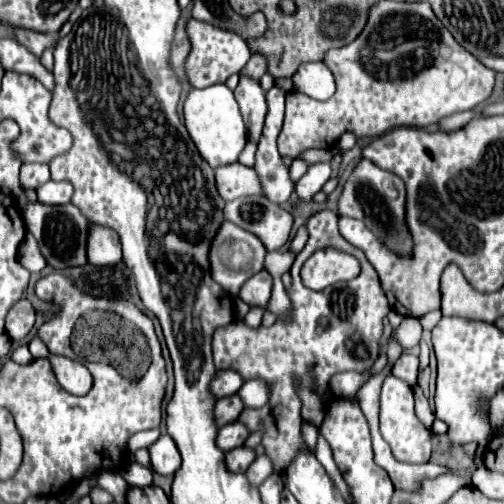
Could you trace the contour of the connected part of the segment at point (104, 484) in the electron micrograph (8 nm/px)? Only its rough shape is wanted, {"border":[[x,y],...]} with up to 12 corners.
{"border":[[102,471],[98,487],[124,501],[130,485],[116,471]]}

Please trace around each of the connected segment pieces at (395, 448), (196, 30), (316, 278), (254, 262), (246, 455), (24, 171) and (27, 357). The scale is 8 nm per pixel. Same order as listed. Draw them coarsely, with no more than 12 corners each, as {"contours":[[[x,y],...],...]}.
{"contours":[[[386,377],[380,433],[404,463],[430,459],[428,429],[406,381]],[[190,19],[190,83],[240,73],[250,55],[232,31]],[[320,249],[300,275],[308,289],[354,279],[360,263],[336,249]],[[230,221],[212,249],[212,277],[238,297],[264,269],[264,243]],[[244,445],[226,453],[226,465],[244,473],[256,451]],[[22,165],[20,183],[36,189],[50,181],[48,165]],[[20,345],[12,353],[18,365],[32,363],[28,345]]]}

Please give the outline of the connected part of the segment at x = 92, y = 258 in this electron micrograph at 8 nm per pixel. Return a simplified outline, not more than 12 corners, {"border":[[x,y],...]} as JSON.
{"border":[[90,227],[88,261],[98,267],[122,261],[112,229]]}

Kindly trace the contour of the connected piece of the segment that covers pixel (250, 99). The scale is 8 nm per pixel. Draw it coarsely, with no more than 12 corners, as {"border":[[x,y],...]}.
{"border":[[240,75],[234,89],[246,121],[248,143],[240,161],[254,165],[268,111],[260,81]]}

